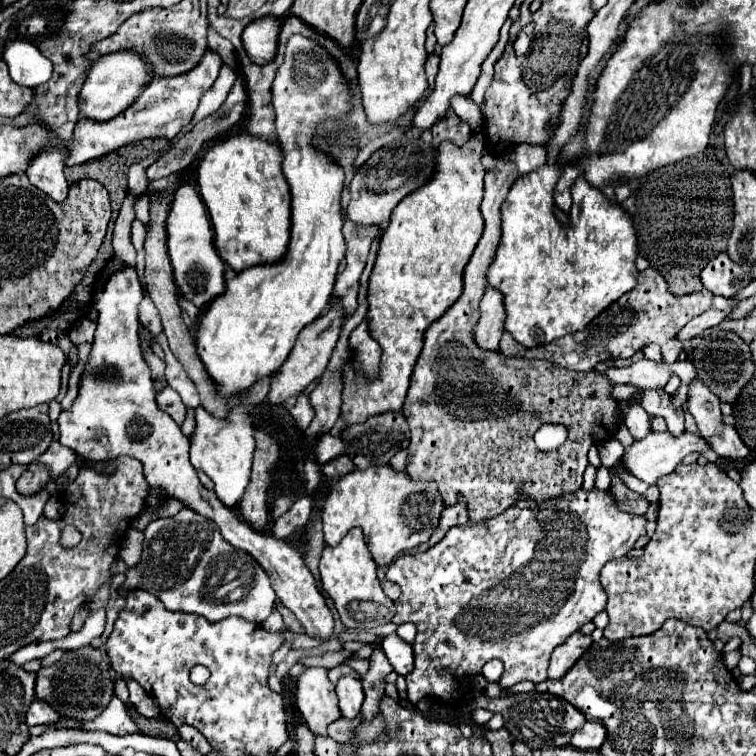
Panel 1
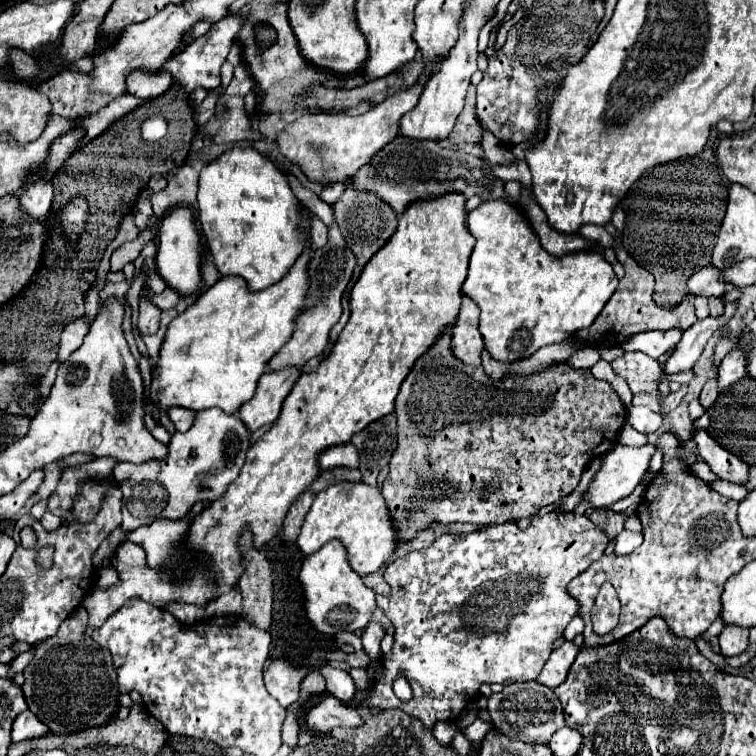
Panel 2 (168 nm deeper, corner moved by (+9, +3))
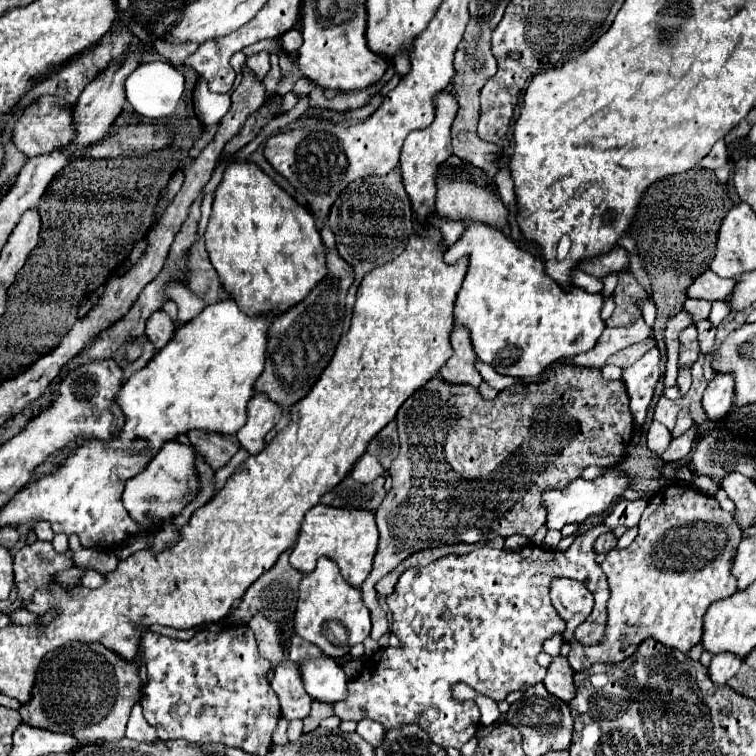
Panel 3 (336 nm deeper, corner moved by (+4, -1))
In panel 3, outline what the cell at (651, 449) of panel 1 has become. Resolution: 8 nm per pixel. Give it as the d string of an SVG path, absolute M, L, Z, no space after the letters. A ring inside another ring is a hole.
M618 467L604 469L604 475L594 479L594 481L584 481L584 479L574 479L570 485L562 489L550 489L542 493L542 505L546 507L546 529L562 529L566 523L582 523L590 515L600 515L608 509L608 505L614 499L620 499L626 495L628 487L628 477L622 475Z

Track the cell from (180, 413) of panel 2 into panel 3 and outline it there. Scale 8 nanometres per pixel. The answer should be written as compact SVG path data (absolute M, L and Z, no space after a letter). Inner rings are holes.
M190 431L188 433L190 443L200 451L204 461L214 469L222 469L224 465L230 463L230 459L238 453L240 445L228 437L216 435L216 433L200 433L200 431Z

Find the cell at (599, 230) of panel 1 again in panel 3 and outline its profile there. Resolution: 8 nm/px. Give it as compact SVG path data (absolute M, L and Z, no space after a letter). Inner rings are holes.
M474 223L474 227L468 227L468 231L464 231L462 237L446 249L444 259L450 265L464 255L468 255L468 273L464 277L462 289L456 295L454 323L470 331L470 341L478 361L492 365L494 371L498 371L500 375L536 377L548 365L560 359L576 357L596 345L606 327L600 319L600 311L604 305L602 295L586 293L580 287L564 291L552 277L544 273L544 263L536 255L514 245L514 241L510 237L504 237L500 229L496 231L494 227L484 223Z

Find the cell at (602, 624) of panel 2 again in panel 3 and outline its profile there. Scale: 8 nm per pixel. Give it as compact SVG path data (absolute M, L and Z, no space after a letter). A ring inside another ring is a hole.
M596 525L592 527L590 531L586 531L584 535L580 535L566 551L552 551L552 549L544 549L544 547L538 547L538 545L528 545L528 547L522 547L520 551L506 551L506 549L494 549L494 547L480 547L478 551L472 551L470 555L464 555L464 557L456 557L456 555L448 555L448 557L442 557L438 561L432 561L430 565L426 567L412 567L408 571L404 571L404 575L398 579L396 583L396 589L392 595L386 597L388 601L388 607L392 611L392 627L390 627L390 633L394 633L398 639L400 639L400 647L386 647L386 649L380 649L376 651L364 665L362 673L352 681L348 681L348 697L344 701L338 701L332 705L334 709L334 715L340 717L340 719L352 719L352 721L360 721L360 719L372 719L372 721L378 721L384 725L386 731L390 729L398 729L398 727L404 727L404 725L410 725L410 723L416 723L420 725L432 739L432 743L448 749L448 747L456 747L460 749L466 741L470 741L480 725L480 717L476 717L476 703L472 701L464 701L464 703L458 703L452 699L452 691L450 687L458 681L464 681L468 683L472 689L476 689L476 693L480 695L486 695L494 701L502 701L508 697L508 693L512 691L518 691L522 689L524 685L536 685L544 679L546 675L546 669L542 669L538 663L536 663L536 655L542 651L542 645L546 639L550 639L552 635L556 633L562 633L566 629L566 621L556 613L556 609L552 607L550 603L550 581L552 577L568 577L568 579L576 579L576 581L582 581L586 589L592 591L594 595L594 601L596 601L596 607L592 609L590 617L574 631L576 633L576 639L582 641L584 645L590 645L590 643L598 643L602 639L602 631L604 631L604 625L606 625L606 601L610 597L610 589L608 589L608 583L606 583L606 575L602 573L600 565L594 561L596 559L596 553L594 553L594 541L598 539L598 535L602 535L604 531L608 531L604 525Z

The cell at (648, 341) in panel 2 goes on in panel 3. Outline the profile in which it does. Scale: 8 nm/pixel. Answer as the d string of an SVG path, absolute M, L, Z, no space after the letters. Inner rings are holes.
M650 349L638 359L634 365L622 369L622 381L632 397L630 409L636 425L644 425L646 413L654 395L656 381L660 377L660 353L658 349Z

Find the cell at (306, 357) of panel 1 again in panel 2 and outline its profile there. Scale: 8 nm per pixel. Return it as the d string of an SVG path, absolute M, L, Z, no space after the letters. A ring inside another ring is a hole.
M289 365L279 371L265 371L261 375L253 399L249 399L239 409L239 417L249 427L249 431L273 423L279 417L281 405L301 373L303 371L299 367Z

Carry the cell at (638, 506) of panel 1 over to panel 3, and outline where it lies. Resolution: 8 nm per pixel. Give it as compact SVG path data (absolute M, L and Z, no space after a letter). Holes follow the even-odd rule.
M606 533L606 535L600 535L598 539L596 539L596 545L594 545L594 551L596 553L608 553L610 549L614 549L616 547L616 537L612 535L612 533Z

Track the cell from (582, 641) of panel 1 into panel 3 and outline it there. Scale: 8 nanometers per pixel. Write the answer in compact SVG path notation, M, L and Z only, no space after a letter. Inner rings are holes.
M558 655L552 659L552 663L548 665L546 677L544 677L544 685L548 689L550 695L562 699L564 703L572 701L576 695L576 687L574 687L574 679L572 679L572 669L568 665L568 659Z

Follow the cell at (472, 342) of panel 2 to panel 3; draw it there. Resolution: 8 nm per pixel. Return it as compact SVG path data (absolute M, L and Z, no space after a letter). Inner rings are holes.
M454 327L450 335L450 345L454 355L440 371L442 379L446 379L446 383L462 383L462 385L478 387L482 383L482 377L474 369L476 355L470 343L470 333L464 327Z

